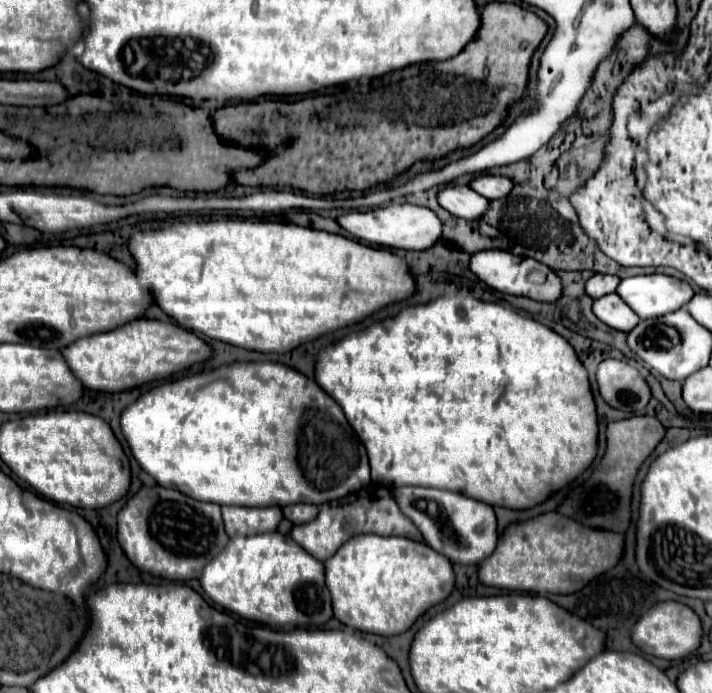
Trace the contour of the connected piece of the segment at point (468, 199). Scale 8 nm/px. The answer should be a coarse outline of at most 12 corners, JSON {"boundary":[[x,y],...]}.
{"boundary":[[448,186],[438,202],[466,220],[482,218],[490,200],[470,186]]}

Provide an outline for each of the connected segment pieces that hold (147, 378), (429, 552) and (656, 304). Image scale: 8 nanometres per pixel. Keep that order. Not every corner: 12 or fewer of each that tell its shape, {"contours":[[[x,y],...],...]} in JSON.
{"contours":[[[142,318],[62,354],[86,388],[124,392],[210,360],[186,328]],[[354,536],[324,566],[334,616],[410,630],[454,590],[446,556]],[[664,274],[624,278],[616,292],[642,320],[694,296]]]}

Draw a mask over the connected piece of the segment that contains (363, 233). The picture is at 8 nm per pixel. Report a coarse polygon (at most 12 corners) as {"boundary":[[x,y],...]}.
{"boundary":[[386,204],[338,218],[354,238],[428,250],[442,220],[424,206]]}

